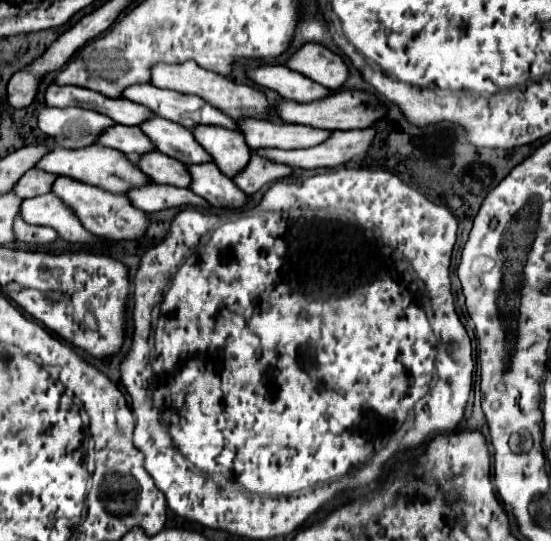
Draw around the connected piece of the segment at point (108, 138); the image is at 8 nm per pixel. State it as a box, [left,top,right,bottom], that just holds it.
[98,125,152,155]

